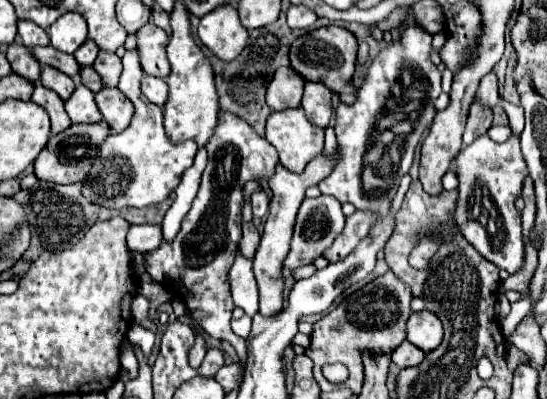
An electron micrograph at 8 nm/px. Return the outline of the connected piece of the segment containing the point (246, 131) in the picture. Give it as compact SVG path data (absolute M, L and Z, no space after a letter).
M220 110L218 126L214 128L212 138L206 144L208 164L202 174L202 184L198 196L192 202L190 212L182 220L182 228L172 242L162 240L162 244L144 254L146 272L156 282L172 282L174 288L180 290L182 302L186 302L190 318L204 328L206 334L218 340L230 342L240 362L246 362L246 340L236 336L230 328L234 302L230 296L228 272L232 268L234 256L238 252L238 242L242 238L240 228L240 208L242 208L242 186L248 180L270 178L278 164L276 148L262 136L254 132L254 128L240 120L240 116L232 116L230 112Z

